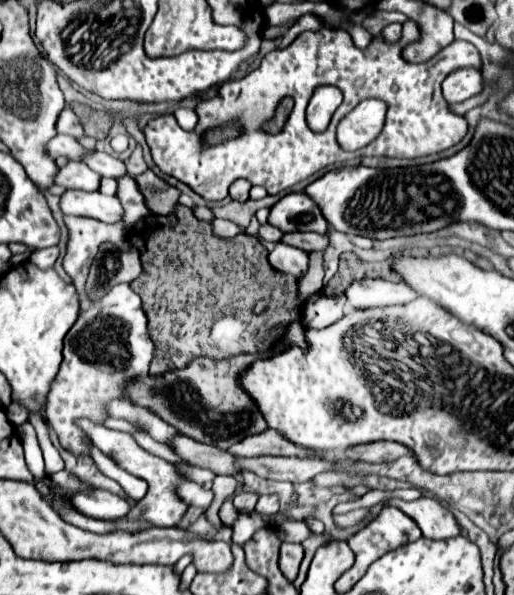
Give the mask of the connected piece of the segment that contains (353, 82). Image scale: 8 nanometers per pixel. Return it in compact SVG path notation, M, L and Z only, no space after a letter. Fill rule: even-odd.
M407 20L403 24L403 34L397 42L385 42L383 36L375 36L369 42L369 48L363 50L357 48L351 36L339 28L301 32L293 44L283 48L283 68L293 70L293 66L301 66L301 72L285 74L283 68L273 66L273 54L269 54L261 60L261 66L257 70L249 72L241 80L222 84L213 98L205 100L205 104L197 104L195 112L199 116L199 122L192 131L183 130L173 114L163 114L149 120L143 134L147 146L151 148L151 156L161 172L185 182L207 202L221 202L223 198L227 198L229 186L239 178L249 180L253 186L263 186L267 194L277 194L311 177L311 174L314 175L321 168L331 171L345 167L343 160L351 160L357 156L417 158L439 154L459 144L467 134L467 120L465 116L457 116L449 108L447 100L441 96L441 82L447 78L447 74L461 68L475 68L481 72L481 56L473 44L465 40L453 40L429 62L407 64L401 58L401 50L417 38L419 30L413 20ZM319 86L339 88L343 92L343 104L337 108L337 114L333 116L329 128L321 134L313 134L307 128L303 114L313 90ZM285 96L291 96L295 100L287 124L279 134L265 134L261 129L263 124L273 117L277 104ZM365 98L381 98L387 104L385 124L379 138L375 138L369 146L357 152L345 152L335 140L335 128L339 120L357 106L357 100ZM232 121L242 127L239 138L231 138L211 148L201 146L204 132Z

